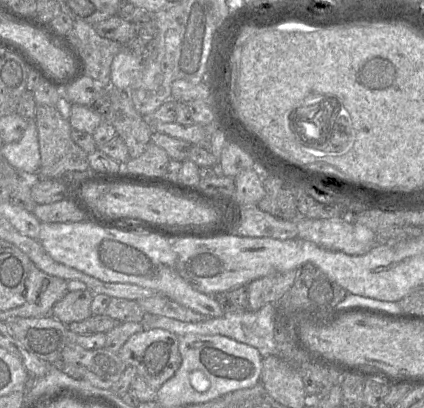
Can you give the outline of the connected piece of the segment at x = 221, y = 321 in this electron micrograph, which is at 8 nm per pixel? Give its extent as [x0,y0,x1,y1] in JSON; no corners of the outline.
[141,303,277,358]

